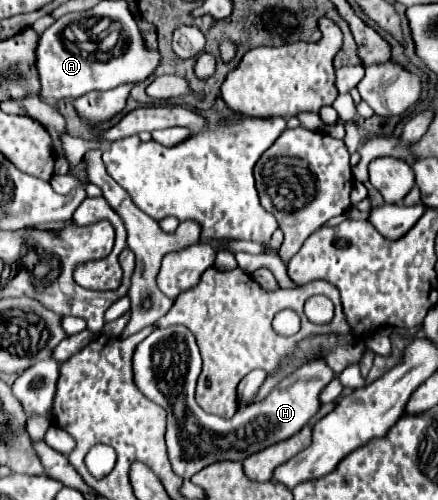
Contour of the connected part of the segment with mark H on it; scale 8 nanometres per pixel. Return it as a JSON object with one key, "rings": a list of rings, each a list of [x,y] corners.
{"rings":[[[172,326],[152,332],[136,346],[132,363],[134,382],[140,392],[168,410],[168,456],[174,472],[182,478],[194,476],[212,462],[244,460],[258,450],[278,444],[292,434],[298,434],[318,412],[320,392],[334,378],[334,372],[324,366],[322,360],[308,362],[288,378],[284,378],[284,382],[278,382],[276,390],[272,390],[272,394],[268,394],[264,402],[242,406],[232,420],[224,420],[214,414],[206,414],[194,400],[196,378],[202,370],[202,358],[194,334],[188,328]]]}

